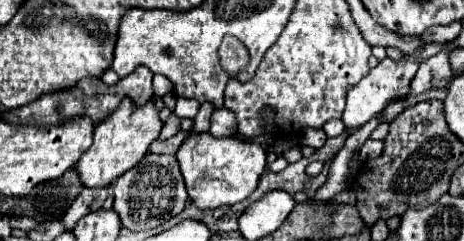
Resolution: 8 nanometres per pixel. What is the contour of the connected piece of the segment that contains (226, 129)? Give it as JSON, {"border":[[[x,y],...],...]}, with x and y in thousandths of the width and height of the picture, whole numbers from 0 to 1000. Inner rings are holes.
{"border":[[[474,448],[457,465],[453,490],[453,539],[448,539],[461,573],[487,573],[487,564],[504,564],[509,556],[509,490],[496,456]]]}

